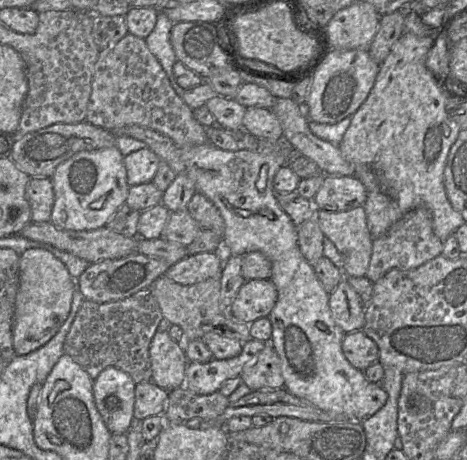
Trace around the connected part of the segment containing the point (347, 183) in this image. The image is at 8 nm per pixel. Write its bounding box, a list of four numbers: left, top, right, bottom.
[313,175,366,211]

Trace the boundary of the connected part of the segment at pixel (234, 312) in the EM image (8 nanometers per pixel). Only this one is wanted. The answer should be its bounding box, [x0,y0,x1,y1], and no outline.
[229,279,277,325]

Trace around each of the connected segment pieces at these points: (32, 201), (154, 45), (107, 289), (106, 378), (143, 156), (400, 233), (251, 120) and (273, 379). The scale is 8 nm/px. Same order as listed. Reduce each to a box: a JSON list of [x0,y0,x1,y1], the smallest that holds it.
[[26,177,55,223],[145,12,186,98],[76,253,170,303],[94,366,135,434],[124,148,160,187],[365,207,444,283],[242,107,283,140],[239,343,284,392]]

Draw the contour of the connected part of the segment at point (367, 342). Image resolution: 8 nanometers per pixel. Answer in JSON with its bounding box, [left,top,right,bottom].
[342,330,379,371]

